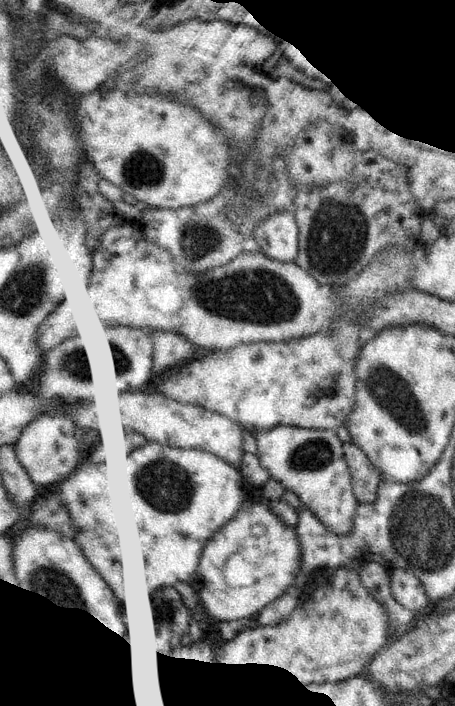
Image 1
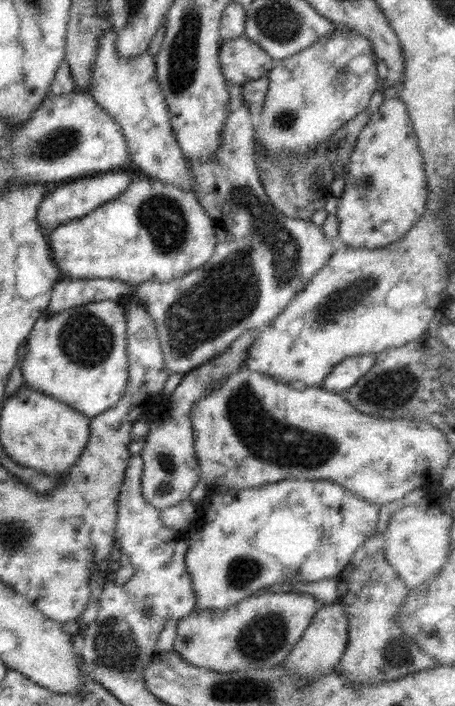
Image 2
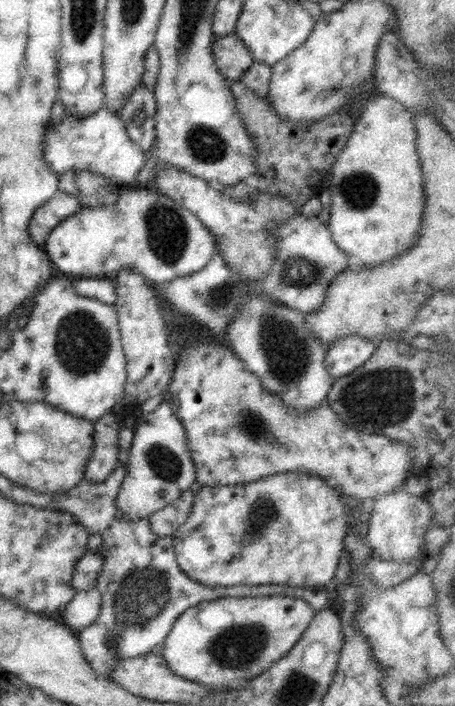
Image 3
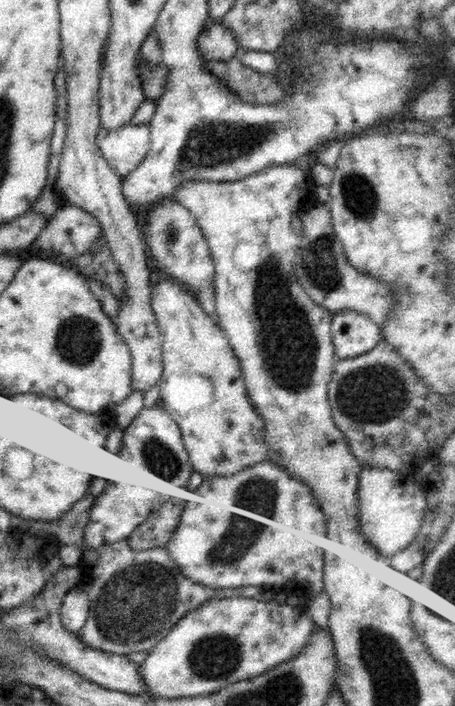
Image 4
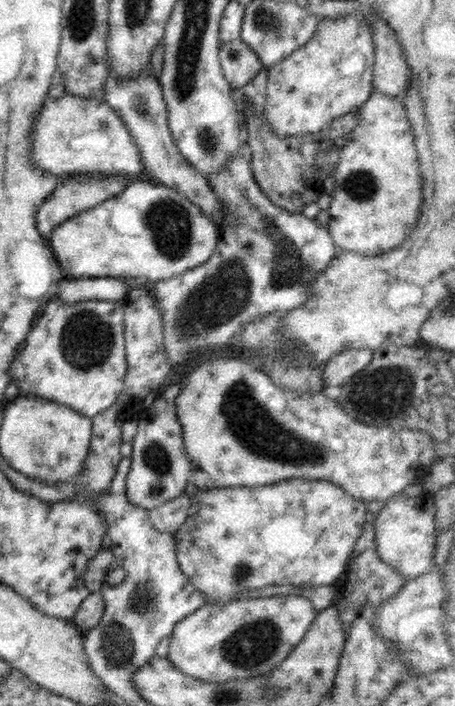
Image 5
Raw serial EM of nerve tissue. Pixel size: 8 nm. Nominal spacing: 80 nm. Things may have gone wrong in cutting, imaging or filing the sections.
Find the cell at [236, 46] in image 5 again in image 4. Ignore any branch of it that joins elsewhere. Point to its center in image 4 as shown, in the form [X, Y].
[216, 42]

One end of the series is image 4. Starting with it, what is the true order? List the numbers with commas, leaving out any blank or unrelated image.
4, 1, 3, 5, 2

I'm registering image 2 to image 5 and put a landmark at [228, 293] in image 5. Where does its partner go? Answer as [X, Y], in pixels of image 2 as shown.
[228, 297]

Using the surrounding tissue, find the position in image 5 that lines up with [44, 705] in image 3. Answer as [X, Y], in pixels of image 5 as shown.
[50, 705]

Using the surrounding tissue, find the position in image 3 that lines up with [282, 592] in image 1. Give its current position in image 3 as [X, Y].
[27, 494]

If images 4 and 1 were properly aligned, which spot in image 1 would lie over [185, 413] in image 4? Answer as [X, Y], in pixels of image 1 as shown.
[276, 416]

